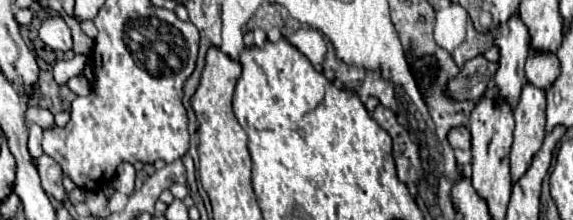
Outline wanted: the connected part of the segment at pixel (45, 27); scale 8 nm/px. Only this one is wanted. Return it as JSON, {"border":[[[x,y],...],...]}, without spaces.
{"border":[[[48,18],[40,26],[40,38],[46,46],[58,52],[70,52],[72,50],[72,34],[70,28],[62,18]]]}

